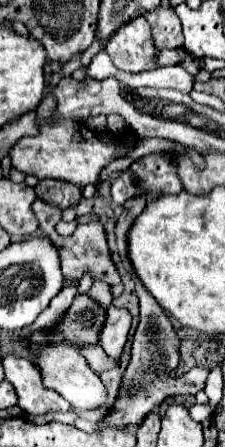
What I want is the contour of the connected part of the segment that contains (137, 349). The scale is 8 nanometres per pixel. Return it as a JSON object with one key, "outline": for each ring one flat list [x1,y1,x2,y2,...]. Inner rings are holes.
{"outline":[[137,280,135,294,141,304,141,318,133,336,131,360,123,372,117,400,105,418,109,426,139,426,153,406,161,404,165,398,171,396,169,372,175,370,179,364,179,338,171,320,163,314,163,308,155,304,155,298]]}

